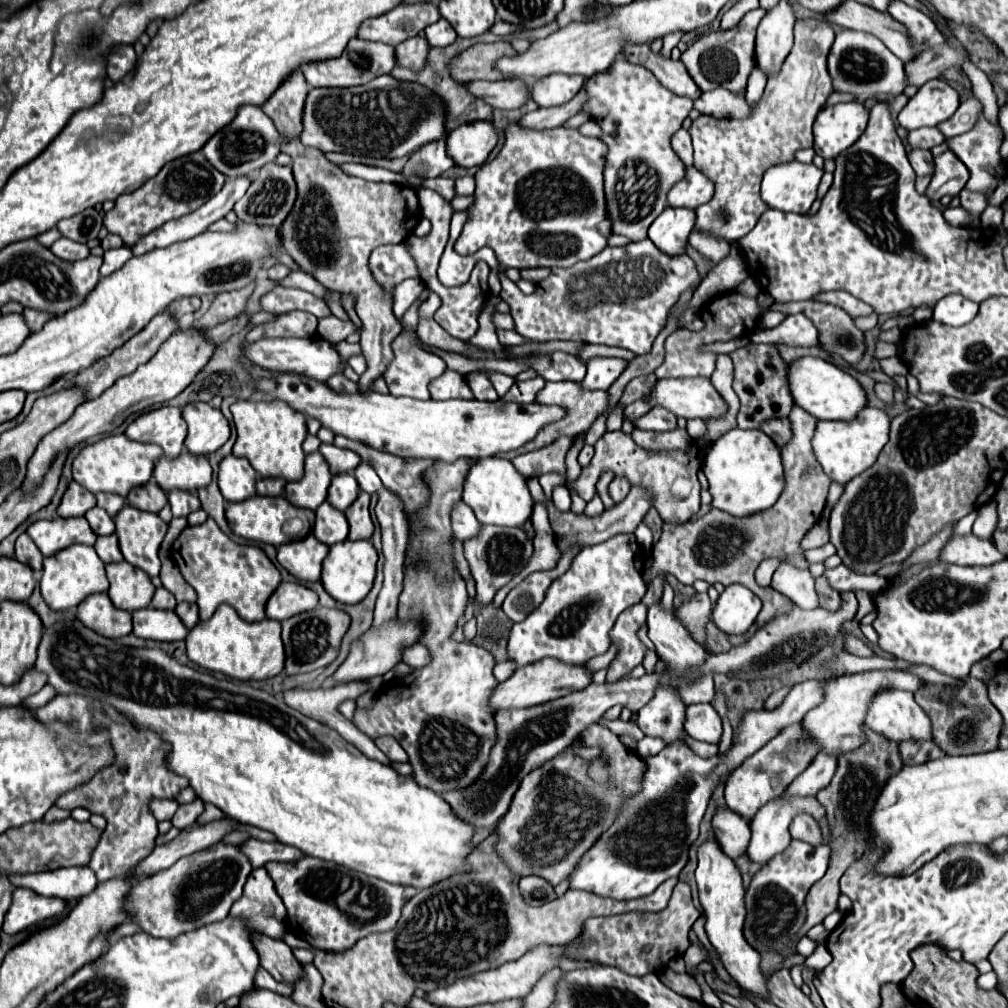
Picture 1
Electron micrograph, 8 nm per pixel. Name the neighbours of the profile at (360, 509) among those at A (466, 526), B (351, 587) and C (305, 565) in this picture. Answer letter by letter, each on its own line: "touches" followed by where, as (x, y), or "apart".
A: apart
B: touches (358, 540)
C: apart

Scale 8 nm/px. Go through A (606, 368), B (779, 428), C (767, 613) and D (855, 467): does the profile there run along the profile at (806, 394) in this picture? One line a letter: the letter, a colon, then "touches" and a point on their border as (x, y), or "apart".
A: apart
B: apart
C: touches (807, 411)
D: touches (843, 420)

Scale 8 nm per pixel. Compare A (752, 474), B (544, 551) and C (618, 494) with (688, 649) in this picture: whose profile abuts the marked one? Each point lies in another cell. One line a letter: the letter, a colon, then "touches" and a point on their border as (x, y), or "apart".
A: apart
B: apart
C: apart

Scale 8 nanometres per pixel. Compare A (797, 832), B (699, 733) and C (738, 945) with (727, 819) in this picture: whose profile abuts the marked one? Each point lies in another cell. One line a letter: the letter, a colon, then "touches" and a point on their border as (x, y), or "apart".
A: apart
B: apart
C: touches (721, 849)

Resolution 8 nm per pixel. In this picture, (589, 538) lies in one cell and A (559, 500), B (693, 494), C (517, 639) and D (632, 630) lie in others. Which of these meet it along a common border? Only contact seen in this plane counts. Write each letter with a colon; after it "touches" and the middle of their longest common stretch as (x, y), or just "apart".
A: touches (557, 507)
B: touches (646, 493)
C: touches (607, 539)
D: apart

